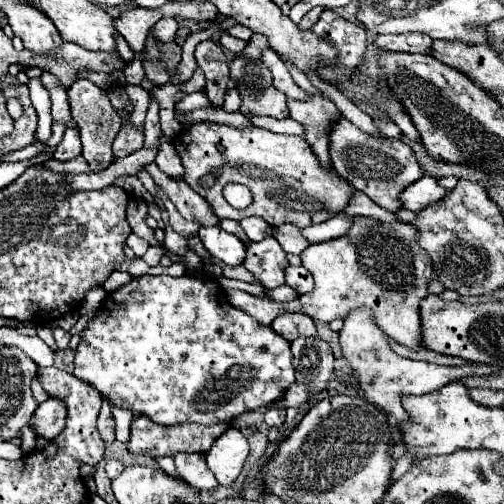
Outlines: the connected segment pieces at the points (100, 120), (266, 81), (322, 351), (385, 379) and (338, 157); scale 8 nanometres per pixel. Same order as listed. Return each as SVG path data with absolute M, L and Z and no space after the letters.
M78 79L72 83L72 87L68 89L68 101L70 101L70 113L74 123L80 129L80 137L82 137L82 155L84 159L92 165L92 169L102 171L106 169L114 155L112 155L112 141L120 129L120 115L116 113L116 109L112 109L108 95L104 89L100 89L98 85L94 85L88 79Z
M236 55L230 63L230 79L236 81L236 91L240 93L242 115L268 115L276 119L288 117L286 95L272 85L272 73L260 59Z
M300 337L292 341L296 365L296 381L308 383L314 391L322 391L334 375L334 355L330 345L320 337Z
M358 307L352 313L348 313L348 317L344 319L344 327L340 329L340 345L346 361L350 363L354 375L360 381L360 391L366 395L366 399L394 415L398 421L410 419L408 411L402 407L402 397L406 395L424 395L464 377L494 375L494 371L488 365L468 363L462 367L446 367L398 355L390 345L390 337L376 325L370 307Z
M348 119L340 121L340 125L332 129L330 157L332 157L332 167L336 169L336 173L340 173L340 177L350 181L354 189L366 193L374 203L378 203L384 209L390 209L392 213L402 209L400 193L424 175L410 145L388 137L376 139L368 133L362 133Z

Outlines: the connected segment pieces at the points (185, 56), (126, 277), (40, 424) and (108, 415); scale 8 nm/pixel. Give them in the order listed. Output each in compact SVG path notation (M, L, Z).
M219 14L209 29L194 32L187 38L182 46L181 65L178 66L178 73L171 77L171 83L182 84L192 77L194 71L198 68L194 57L197 44L210 39L214 33L221 29L220 23L225 19L227 19L226 16Z
M112 271L112 275L104 281L104 289L110 293L110 291L114 291L116 287L120 287L120 285L126 285L128 281L132 281L132 275L130 273L126 273L126 271Z
M48 399L48 401L40 403L30 423L38 437L50 441L56 433L60 433L64 429L64 423L66 423L64 403L58 399Z
M102 397L102 411L98 415L98 431L106 443L114 441L114 417L112 417L112 405L108 397Z

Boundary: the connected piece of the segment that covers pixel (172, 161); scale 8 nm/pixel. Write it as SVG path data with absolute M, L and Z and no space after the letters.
M162 141L160 145L160 151L156 155L156 163L160 165L160 169L164 169L168 175L178 175L178 177L184 177L184 167L180 163L180 157L174 149L174 145L170 141Z

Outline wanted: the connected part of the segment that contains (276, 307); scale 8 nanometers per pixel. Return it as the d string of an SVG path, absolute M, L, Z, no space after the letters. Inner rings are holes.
M227 289L225 291L225 297L232 307L248 313L260 325L266 325L266 327L282 311L288 311L290 309L290 312L302 312L302 306L298 299L289 302L264 301L264 299L258 299L258 297L254 297L254 295L238 289Z

